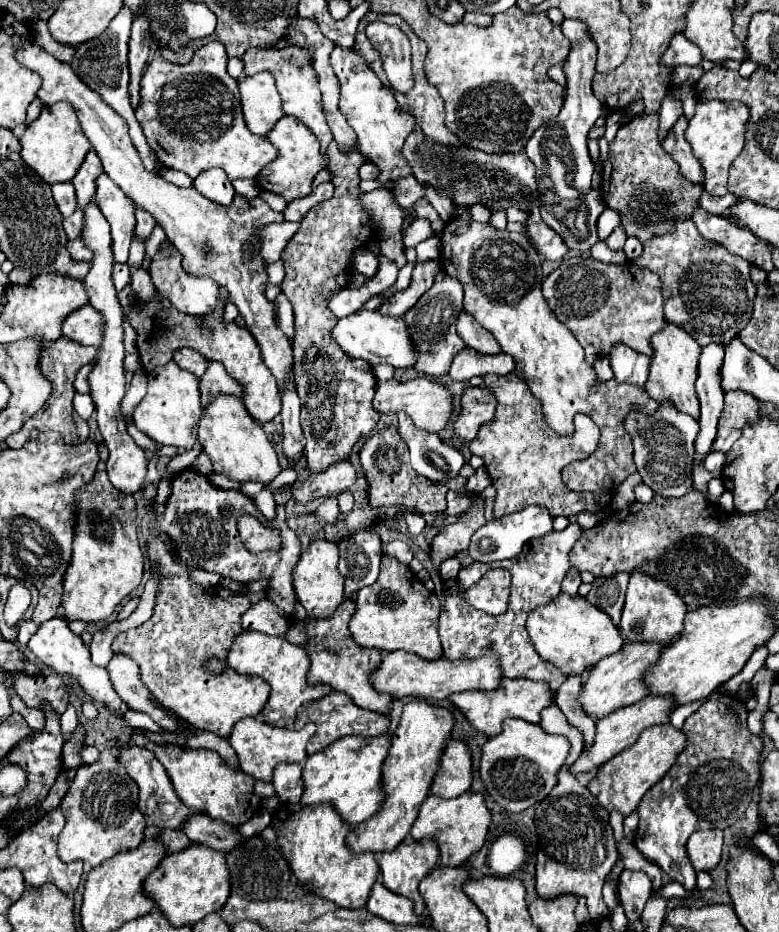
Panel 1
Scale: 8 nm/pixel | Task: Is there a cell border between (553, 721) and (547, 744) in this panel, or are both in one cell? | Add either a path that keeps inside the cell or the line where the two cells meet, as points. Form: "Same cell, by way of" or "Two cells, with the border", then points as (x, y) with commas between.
Two cells, with the border (543, 799), (553, 790), (554, 784), (557, 784), (557, 775), (569, 756), (571, 744), (564, 735), (547, 733), (541, 729), (539, 724)

